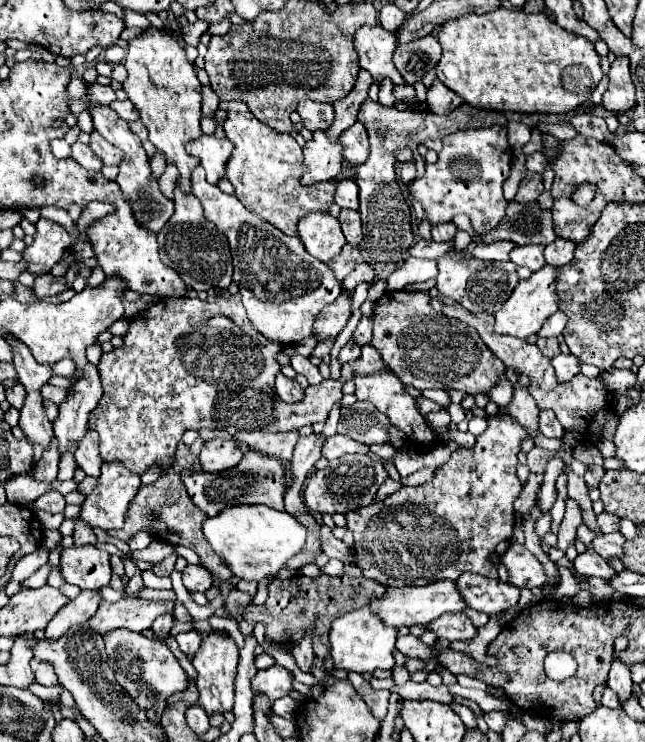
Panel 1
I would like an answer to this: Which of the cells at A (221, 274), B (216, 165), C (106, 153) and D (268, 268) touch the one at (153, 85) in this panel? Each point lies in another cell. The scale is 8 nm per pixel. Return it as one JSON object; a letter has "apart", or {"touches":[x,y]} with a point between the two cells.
{"A":{"touches":[183,192]},"B":{"touches":[189,153]},"C":"apart","D":{"touches":[190,179]}}

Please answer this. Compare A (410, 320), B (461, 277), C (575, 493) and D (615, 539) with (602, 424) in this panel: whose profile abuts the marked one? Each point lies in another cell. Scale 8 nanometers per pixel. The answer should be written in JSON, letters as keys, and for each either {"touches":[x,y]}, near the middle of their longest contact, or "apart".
{"A":{"touches":[479,336]},"B":{"touches":[474,312]},"C":"apart","D":"apart"}

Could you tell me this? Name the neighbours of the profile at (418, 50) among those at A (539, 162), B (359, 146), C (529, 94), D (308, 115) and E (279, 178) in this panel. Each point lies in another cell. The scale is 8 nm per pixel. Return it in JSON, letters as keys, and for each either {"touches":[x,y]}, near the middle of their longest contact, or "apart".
{"A":"apart","B":"apart","C":{"touches":[441,49]},"D":"apart","E":"apart"}

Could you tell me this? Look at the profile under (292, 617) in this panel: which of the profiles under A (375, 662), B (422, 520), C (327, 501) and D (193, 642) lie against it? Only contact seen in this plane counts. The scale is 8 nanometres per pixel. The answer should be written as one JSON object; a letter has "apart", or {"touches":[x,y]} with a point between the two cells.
{"A":{"touches":[347,612]},"B":{"touches":[363,574]},"C":"apart","D":"apart"}

